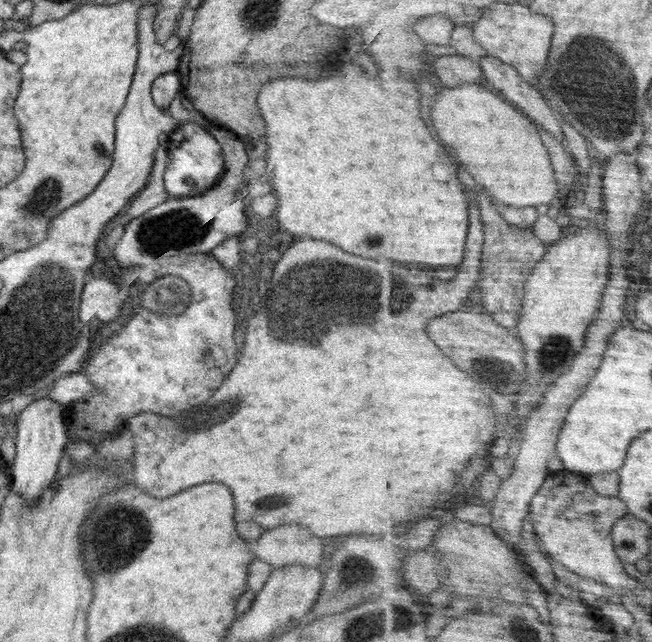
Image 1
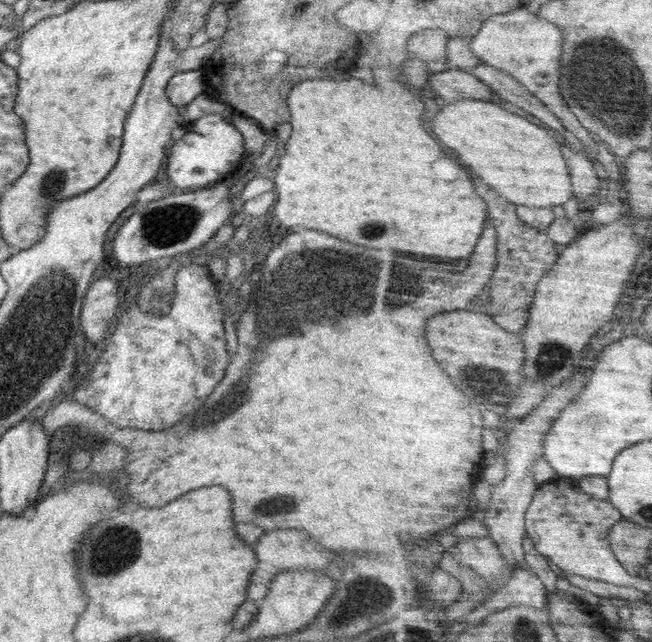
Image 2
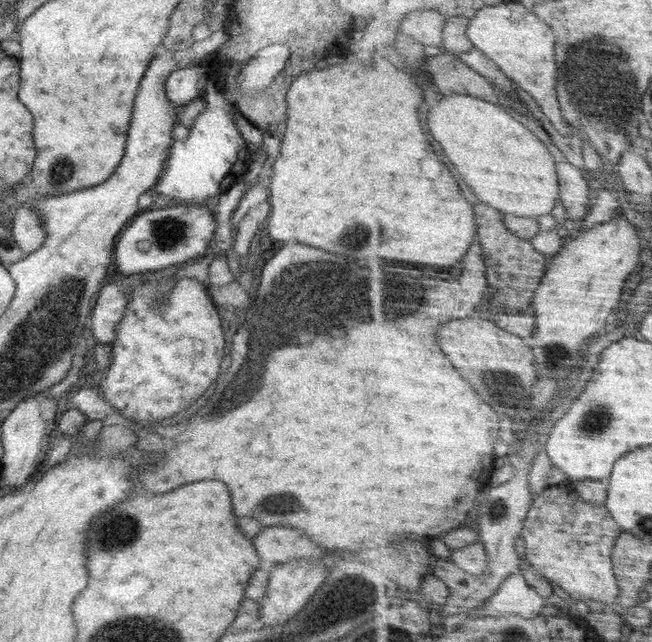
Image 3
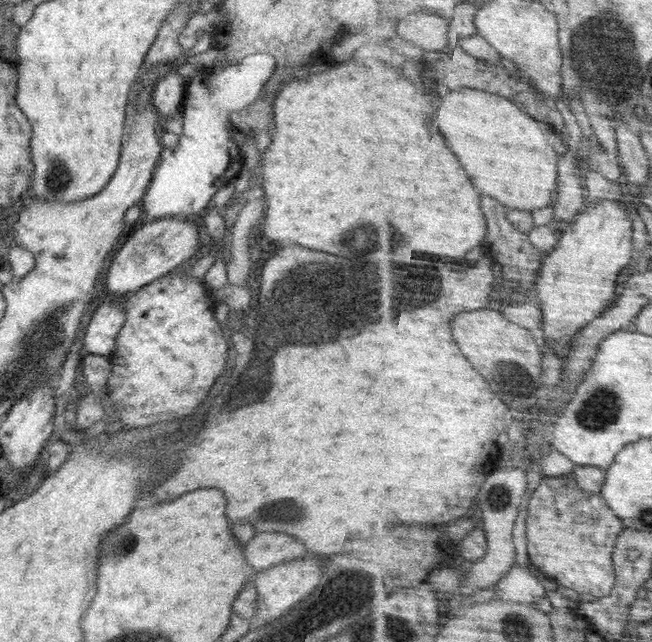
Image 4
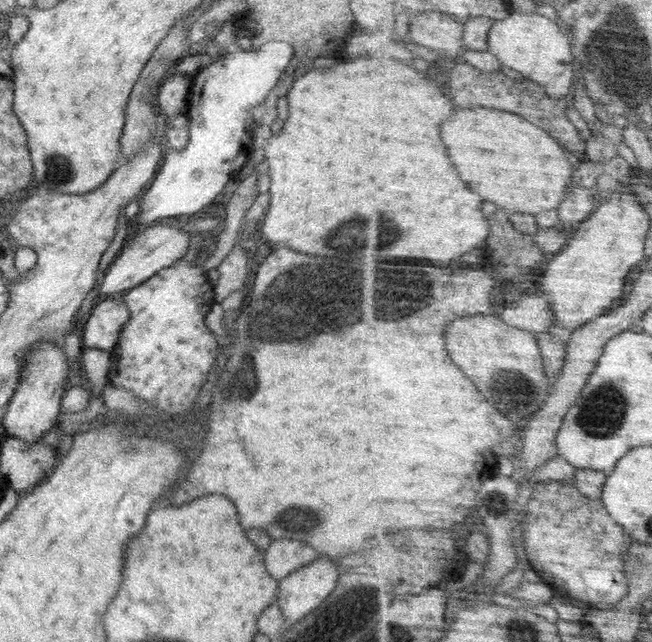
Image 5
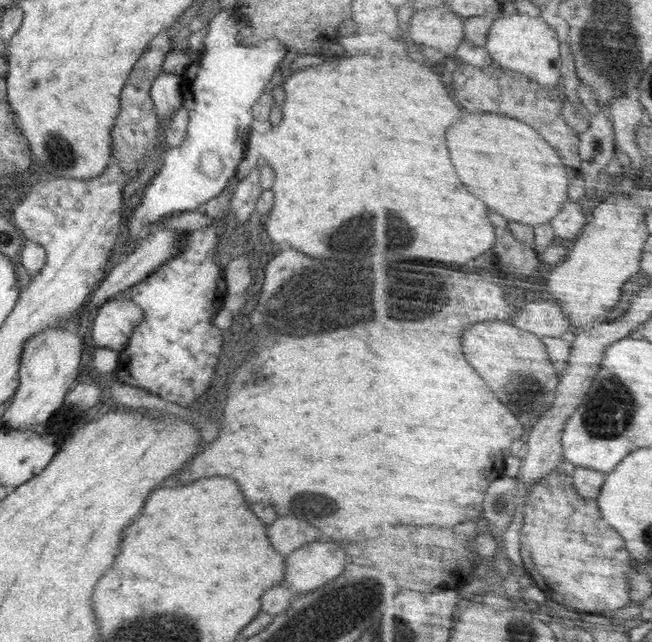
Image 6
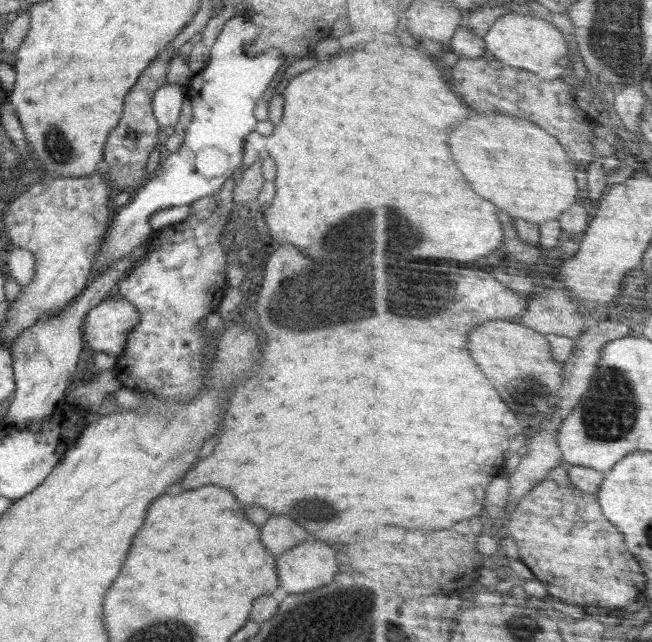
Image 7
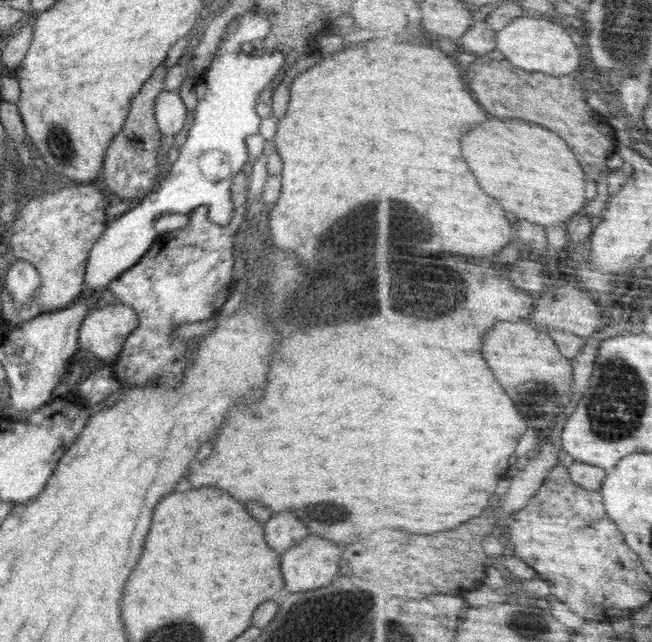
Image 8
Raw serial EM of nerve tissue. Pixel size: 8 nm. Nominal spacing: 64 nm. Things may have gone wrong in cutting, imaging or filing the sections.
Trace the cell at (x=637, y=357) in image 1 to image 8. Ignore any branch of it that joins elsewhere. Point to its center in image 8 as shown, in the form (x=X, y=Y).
(x=647, y=397)

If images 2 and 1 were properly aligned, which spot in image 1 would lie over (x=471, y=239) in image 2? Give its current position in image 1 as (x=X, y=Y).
(x=460, y=245)

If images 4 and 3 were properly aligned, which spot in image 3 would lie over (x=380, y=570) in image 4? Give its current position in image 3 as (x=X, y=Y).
(x=382, y=580)

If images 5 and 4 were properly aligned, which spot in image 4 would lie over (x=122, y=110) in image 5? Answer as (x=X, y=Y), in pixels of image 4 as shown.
(x=120, y=109)

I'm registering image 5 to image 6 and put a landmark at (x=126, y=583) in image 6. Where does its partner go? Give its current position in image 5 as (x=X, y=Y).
(x=139, y=606)

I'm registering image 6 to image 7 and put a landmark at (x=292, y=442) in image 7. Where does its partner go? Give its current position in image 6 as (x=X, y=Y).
(x=298, y=438)

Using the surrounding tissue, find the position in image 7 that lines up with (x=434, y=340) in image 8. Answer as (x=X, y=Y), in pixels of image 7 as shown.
(x=428, y=337)

